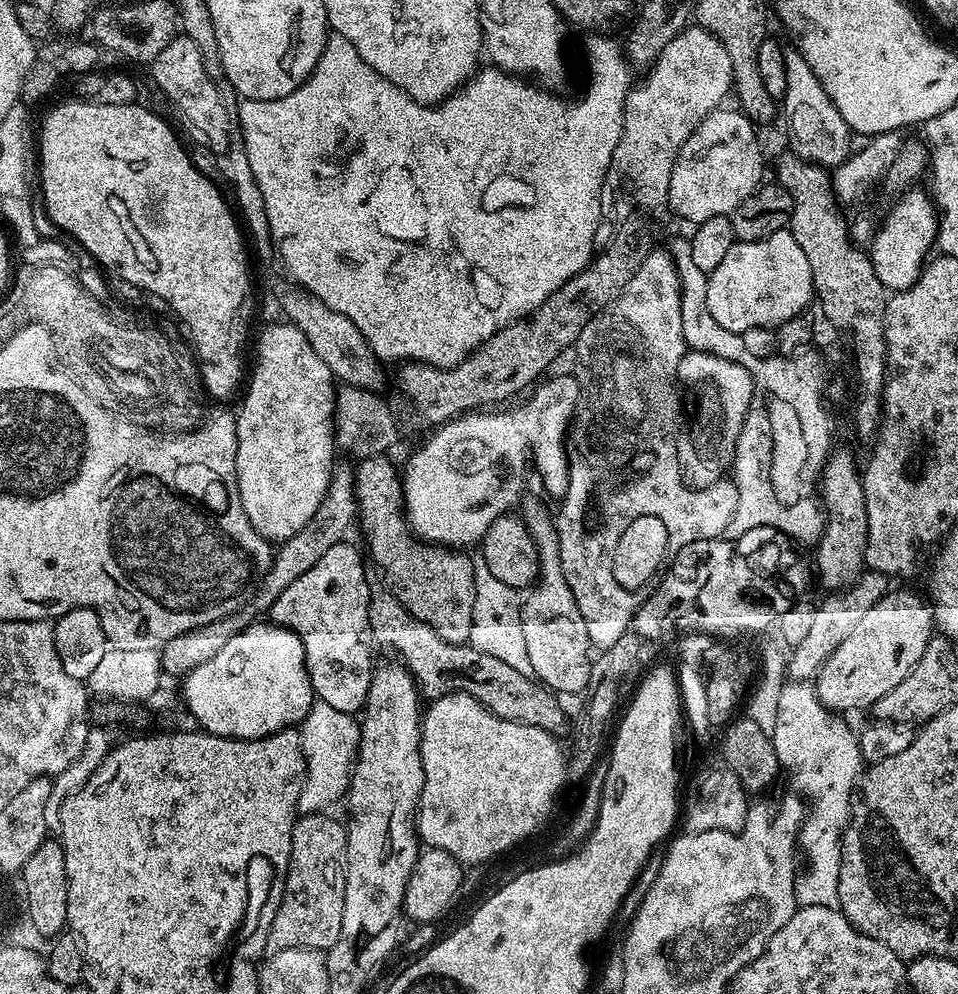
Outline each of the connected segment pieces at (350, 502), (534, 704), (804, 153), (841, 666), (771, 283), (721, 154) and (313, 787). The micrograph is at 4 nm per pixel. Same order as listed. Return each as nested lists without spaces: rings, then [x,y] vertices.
[[[350,463],[335,465],[332,470],[331,480],[327,486],[327,492],[323,496],[318,510],[310,518],[306,526],[290,539],[283,541],[275,551],[271,566],[268,572],[258,582],[256,597],[253,599],[254,606],[246,604],[236,612],[216,619],[214,622],[203,624],[192,631],[186,631],[170,642],[164,644],[162,649],[162,668],[163,671],[181,677],[188,675],[200,665],[204,665],[223,649],[231,638],[242,633],[249,625],[257,621],[258,612],[267,613],[277,600],[278,595],[282,594],[286,587],[290,586],[296,578],[300,578],[314,566],[318,559],[322,558],[330,550],[331,546],[338,544],[353,544],[360,536],[358,529],[359,512],[356,504],[356,473],[355,467]]]
[[[371,558],[365,559],[363,573],[367,589],[370,591],[368,609],[373,641],[397,650],[399,661],[415,679],[416,687],[425,699],[433,701],[459,691],[470,693],[488,711],[503,720],[538,726],[553,734],[560,733],[566,722],[566,716],[559,702],[561,699],[551,689],[470,644],[446,642],[433,628],[412,617],[402,606],[387,588],[381,568]]]
[[[795,46],[784,48],[786,62],[786,90],[782,101],[782,120],[788,127],[791,151],[811,164],[819,164],[825,170],[835,170],[848,159],[853,147],[848,123],[838,114],[838,106],[826,94],[818,74],[810,70],[810,62]]]
[[[889,590],[865,614],[862,622],[854,626],[850,638],[846,638],[846,642],[838,646],[836,653],[828,659],[814,681],[817,697],[827,709],[840,714],[847,714],[851,708],[871,709],[872,705],[878,702],[878,698],[882,698],[882,694],[890,694],[890,690],[894,690],[894,686],[898,686],[914,670],[914,666],[918,666],[918,662],[934,639],[934,608],[925,597],[924,600],[916,592]]]
[[[791,231],[775,232],[761,240],[741,240],[733,244],[722,258],[722,266],[718,266],[708,277],[706,290],[706,306],[708,312],[722,326],[722,330],[741,334],[751,328],[777,329],[782,322],[801,315],[808,303],[813,303],[812,271],[810,262],[806,262],[806,254],[802,254],[802,246],[794,242]]]
[[[728,107],[717,108],[693,130],[672,167],[668,207],[692,226],[706,222],[706,218],[731,216],[765,179],[764,156],[756,141],[757,129],[743,112]]]
[[[313,703],[312,709],[299,725],[300,748],[308,767],[308,777],[300,795],[299,811],[304,814],[320,814],[335,800],[345,799],[348,786],[352,783],[352,770],[356,763],[356,752],[360,748],[360,725],[350,712],[334,710],[334,706]]]

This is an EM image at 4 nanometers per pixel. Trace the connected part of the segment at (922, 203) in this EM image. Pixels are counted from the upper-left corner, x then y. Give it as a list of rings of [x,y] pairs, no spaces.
[[[913,190],[891,205],[888,217],[879,221],[870,243],[870,259],[878,282],[893,293],[905,292],[918,279],[936,242],[938,209],[927,191]]]

